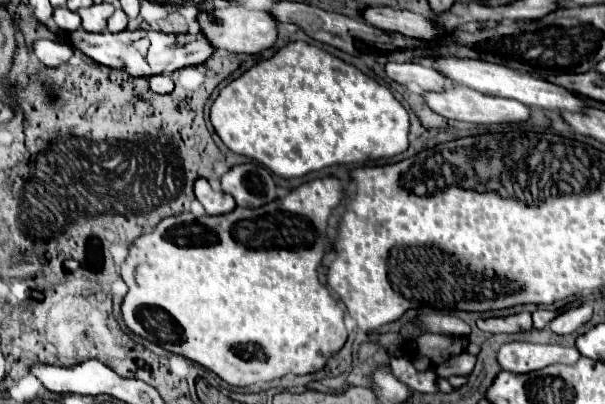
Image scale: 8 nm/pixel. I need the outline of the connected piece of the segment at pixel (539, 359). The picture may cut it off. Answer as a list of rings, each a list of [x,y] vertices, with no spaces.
[[[509,342],[499,349],[499,366],[509,372],[533,372],[549,364],[575,364],[581,354],[575,348],[559,348],[531,342]]]

